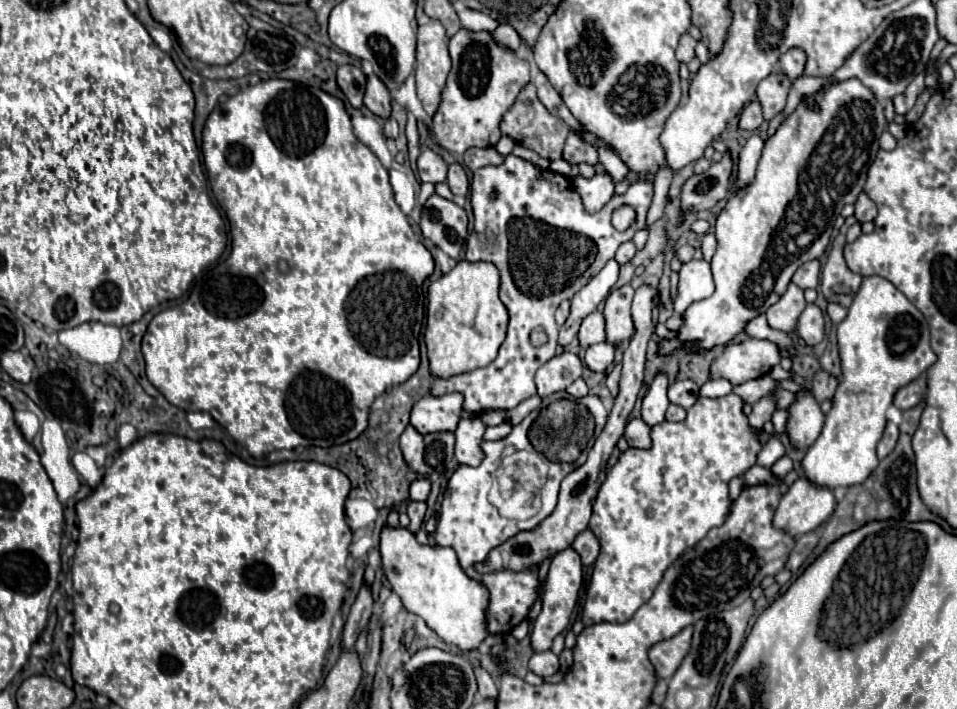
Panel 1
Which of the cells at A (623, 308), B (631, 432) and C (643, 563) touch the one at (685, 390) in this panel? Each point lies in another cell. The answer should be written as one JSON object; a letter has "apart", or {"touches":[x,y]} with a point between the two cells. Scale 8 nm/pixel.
{"A":"apart","B":"apart","C":{"touches":[692,404]}}

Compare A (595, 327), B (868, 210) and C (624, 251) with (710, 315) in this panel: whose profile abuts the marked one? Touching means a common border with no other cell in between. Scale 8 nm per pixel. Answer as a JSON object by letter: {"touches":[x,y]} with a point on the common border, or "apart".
{"A":"apart","B":{"touches":[857,197]},"C":"apart"}

